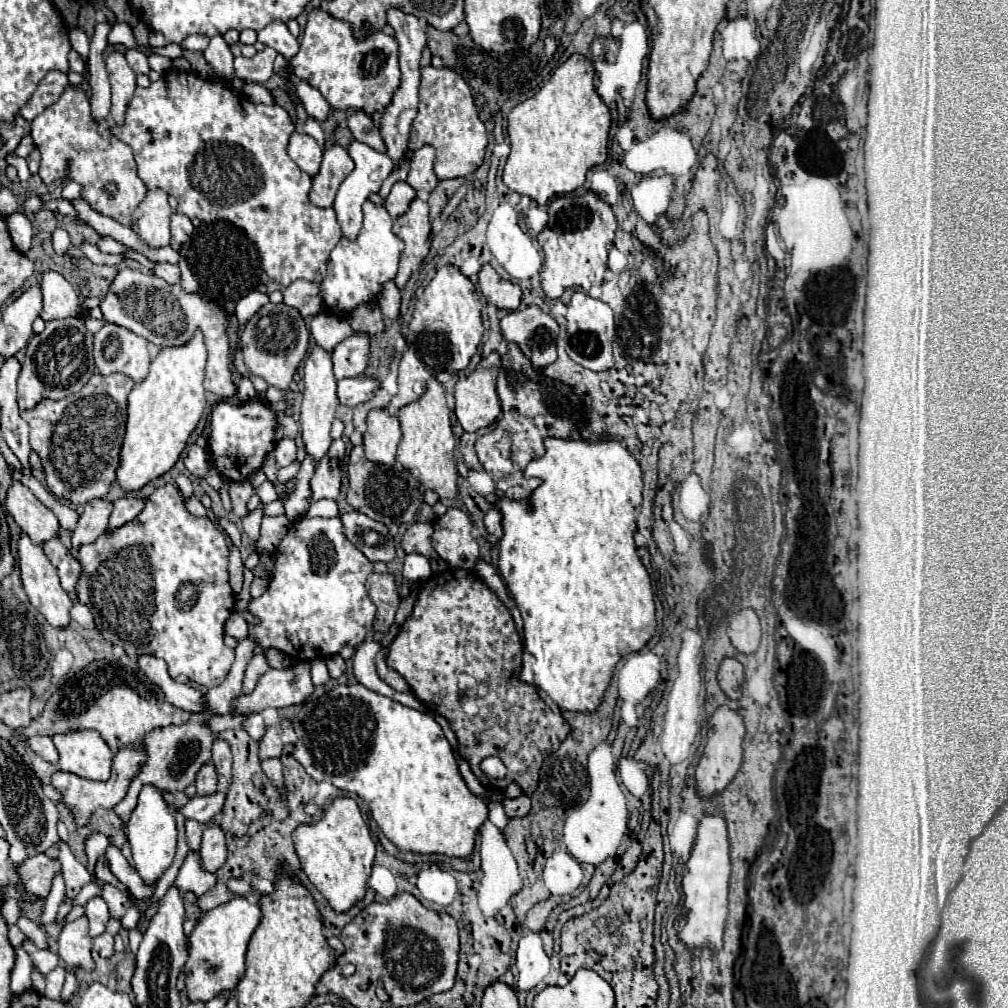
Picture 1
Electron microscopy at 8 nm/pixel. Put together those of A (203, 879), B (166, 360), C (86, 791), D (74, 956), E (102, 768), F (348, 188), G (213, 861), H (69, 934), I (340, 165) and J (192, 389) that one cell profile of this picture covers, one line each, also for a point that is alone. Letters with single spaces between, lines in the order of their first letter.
A
B J
C
D H
E
F
G
I

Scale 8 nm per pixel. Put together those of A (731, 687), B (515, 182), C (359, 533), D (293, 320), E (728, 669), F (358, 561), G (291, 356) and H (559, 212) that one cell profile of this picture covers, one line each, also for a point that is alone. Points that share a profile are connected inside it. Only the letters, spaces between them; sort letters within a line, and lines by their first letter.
A E
B
C
D G
F
H

